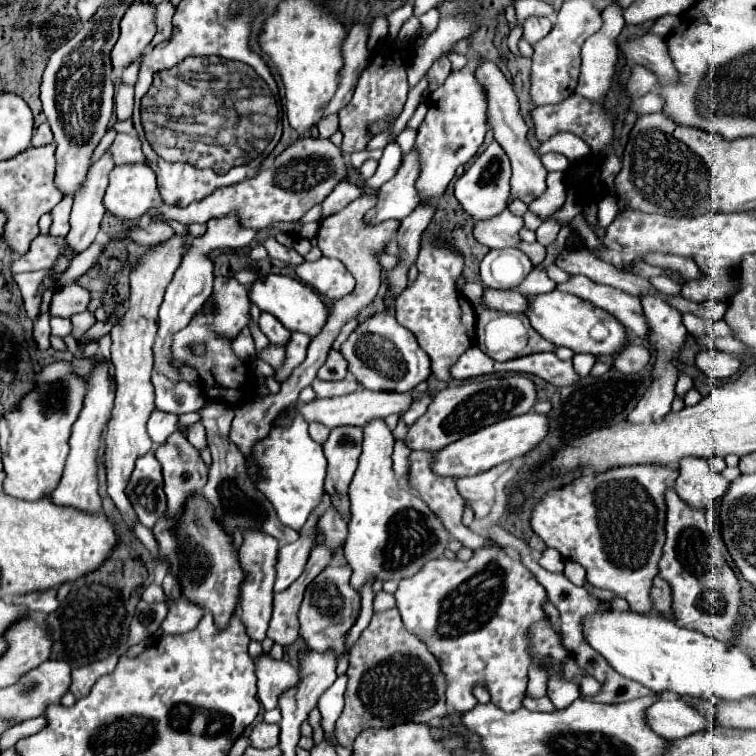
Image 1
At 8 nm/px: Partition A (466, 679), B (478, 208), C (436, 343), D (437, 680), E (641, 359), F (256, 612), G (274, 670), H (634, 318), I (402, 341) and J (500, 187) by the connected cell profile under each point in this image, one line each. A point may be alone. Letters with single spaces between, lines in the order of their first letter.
A
B J
C
D
E
F
G
H
I

